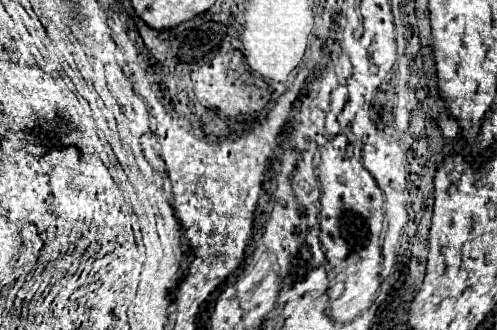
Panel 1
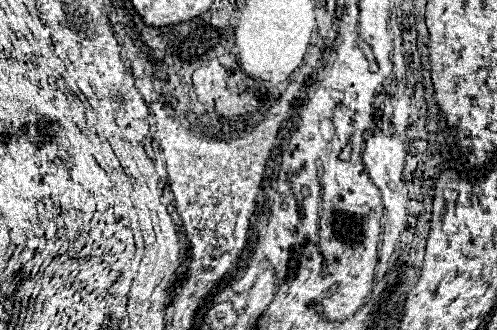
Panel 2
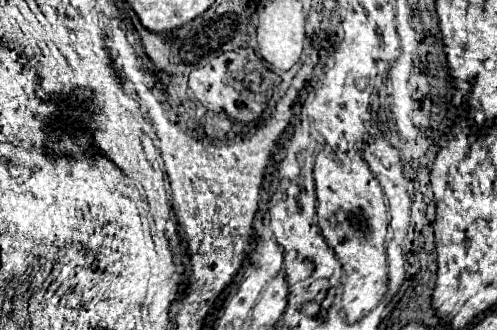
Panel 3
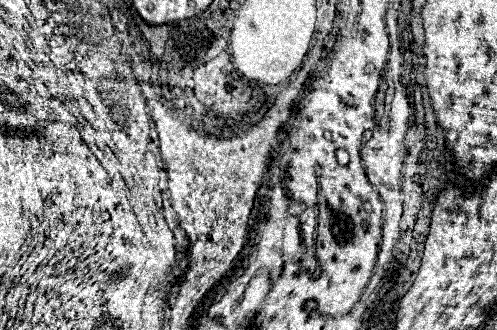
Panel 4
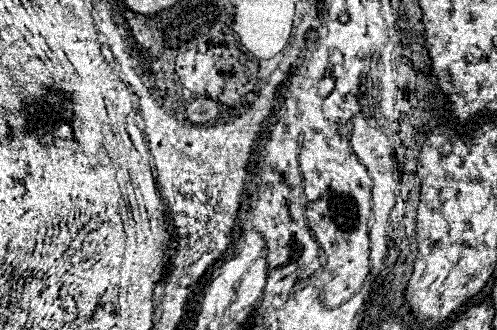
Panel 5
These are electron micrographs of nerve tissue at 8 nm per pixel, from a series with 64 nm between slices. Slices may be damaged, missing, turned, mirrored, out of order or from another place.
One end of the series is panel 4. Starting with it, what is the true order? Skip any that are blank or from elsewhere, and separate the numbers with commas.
4, 2, 1, 5, 3

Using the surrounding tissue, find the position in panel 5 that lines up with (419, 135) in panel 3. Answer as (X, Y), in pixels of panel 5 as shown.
(405, 119)

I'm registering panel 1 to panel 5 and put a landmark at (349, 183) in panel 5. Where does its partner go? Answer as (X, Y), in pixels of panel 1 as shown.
(364, 199)

